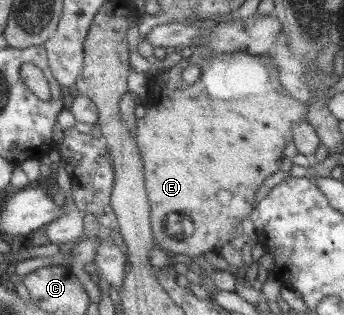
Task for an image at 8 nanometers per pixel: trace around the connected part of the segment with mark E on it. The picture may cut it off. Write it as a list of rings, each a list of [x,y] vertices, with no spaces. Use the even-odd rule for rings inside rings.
[[[199,45],[192,49],[190,56],[182,57],[176,65],[166,69],[163,73],[150,76],[147,90],[146,101],[142,104],[145,108],[145,113],[140,120],[135,121],[133,137],[135,138],[138,152],[140,152],[140,158],[142,160],[144,188],[149,204],[149,222],[154,243],[156,247],[160,250],[164,250],[166,253],[171,253],[172,255],[178,254],[191,258],[199,257],[206,252],[220,250],[223,244],[228,243],[232,238],[237,236],[235,234],[235,228],[241,225],[242,219],[245,216],[250,216],[255,205],[254,200],[256,200],[256,194],[258,194],[260,186],[264,186],[265,178],[278,170],[278,161],[283,158],[282,149],[292,138],[291,126],[305,120],[307,105],[298,102],[296,98],[292,98],[292,96],[286,92],[286,88],[280,84],[278,70],[276,70],[274,64],[272,64],[272,56],[268,56],[268,54],[252,55],[246,52],[226,52],[226,54],[222,52],[222,54],[214,54],[214,52],[210,51],[206,46]],[[188,64],[196,64],[196,66],[200,68],[200,76],[190,85],[184,83],[180,77],[182,70],[184,70]],[[218,190],[228,190],[231,194],[230,201],[227,203],[218,201],[216,197]],[[168,212],[185,213],[189,216],[194,224],[194,233],[190,238],[176,240],[175,238],[166,236],[163,223],[165,222]]]

